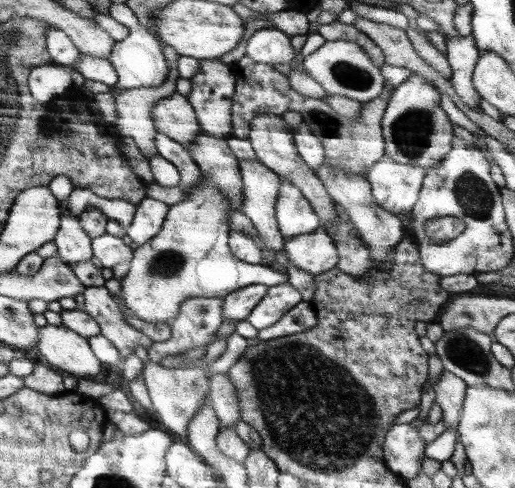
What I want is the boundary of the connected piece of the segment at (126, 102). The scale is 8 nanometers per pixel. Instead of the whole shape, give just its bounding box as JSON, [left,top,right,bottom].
[113,44,181,156]

